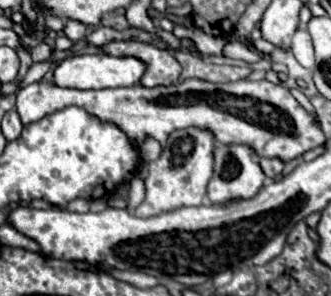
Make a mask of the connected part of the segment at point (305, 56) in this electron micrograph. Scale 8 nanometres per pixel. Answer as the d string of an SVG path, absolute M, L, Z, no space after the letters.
M297 30L293 36L293 44L291 44L291 52L297 58L297 62L305 68L313 68L315 66L315 58L313 58L313 44L311 44L311 36L307 30Z

